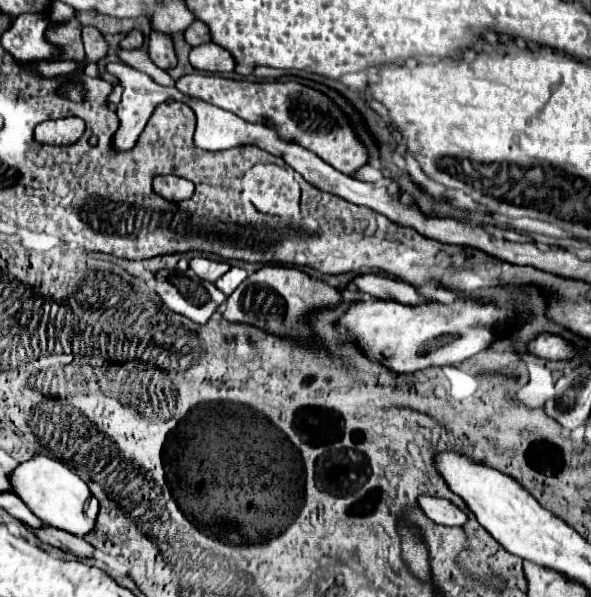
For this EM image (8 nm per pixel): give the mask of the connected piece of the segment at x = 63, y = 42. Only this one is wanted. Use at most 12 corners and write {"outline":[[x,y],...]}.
{"outline":[[75,18],[45,30],[59,48],[57,60],[85,62],[81,30]]}

